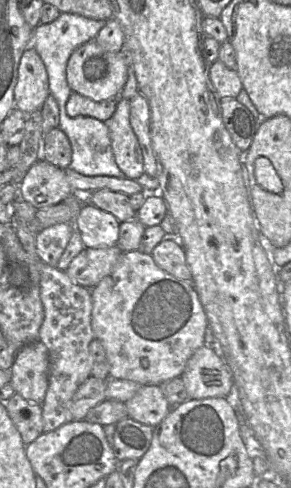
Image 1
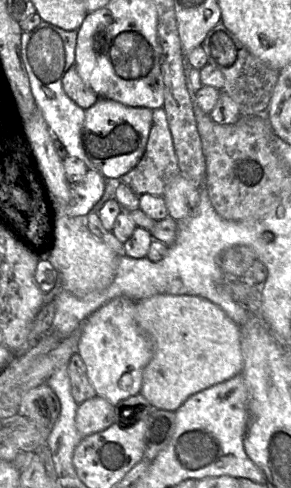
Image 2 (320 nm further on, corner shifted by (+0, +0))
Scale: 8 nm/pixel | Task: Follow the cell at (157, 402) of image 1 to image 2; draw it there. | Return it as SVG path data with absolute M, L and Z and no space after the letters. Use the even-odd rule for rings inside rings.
M98 395L78 404L75 424L81 437L101 432L114 424L115 406Z

